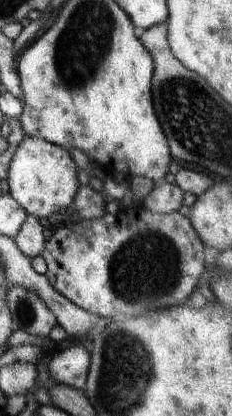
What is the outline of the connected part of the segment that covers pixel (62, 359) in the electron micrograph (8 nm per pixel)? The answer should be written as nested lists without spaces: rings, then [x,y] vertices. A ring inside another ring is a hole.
[[[79,345],[58,351],[48,360],[48,375],[52,383],[68,386],[84,392],[87,386],[90,354]]]

